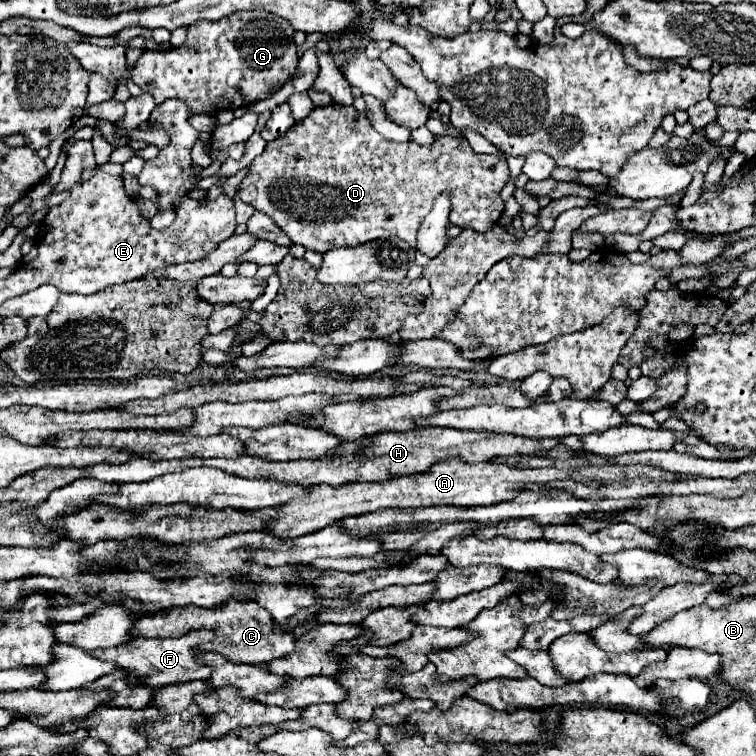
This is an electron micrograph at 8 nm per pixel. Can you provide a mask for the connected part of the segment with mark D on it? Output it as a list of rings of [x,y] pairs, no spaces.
[[[322,106],[314,108],[302,122],[296,122],[288,134],[266,144],[266,150],[252,162],[250,176],[242,180],[238,190],[242,202],[256,210],[264,210],[264,214],[268,214],[294,244],[326,254],[332,248],[356,246],[386,236],[398,236],[414,248],[418,228],[432,208],[432,198],[444,190],[448,190],[452,200],[452,224],[486,232],[498,222],[504,210],[500,190],[508,178],[510,172],[504,160],[476,154],[466,138],[436,136],[432,146],[394,142],[378,136],[366,116],[354,106]]]

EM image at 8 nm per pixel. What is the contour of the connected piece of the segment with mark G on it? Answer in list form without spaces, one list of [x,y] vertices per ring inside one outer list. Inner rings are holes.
[[[250,10],[244,12],[244,20],[238,18],[238,22],[224,18],[192,24],[180,48],[164,52],[144,50],[132,70],[132,80],[144,92],[150,92],[156,104],[168,98],[180,98],[192,114],[218,114],[264,100],[266,90],[288,82],[296,66],[298,52],[290,22],[266,10]]]

